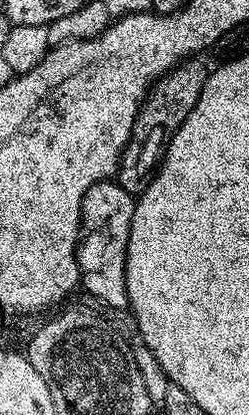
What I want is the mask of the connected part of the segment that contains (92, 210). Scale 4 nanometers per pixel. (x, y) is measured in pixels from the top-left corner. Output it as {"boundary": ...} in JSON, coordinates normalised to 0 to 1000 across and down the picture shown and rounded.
{"boundary":[[[470,434],[406,436],[353,455],[329,492],[329,559],[321,581],[333,593],[394,590],[361,641],[341,641],[321,667],[321,687],[349,696],[386,723],[442,745],[502,747],[522,733],[514,682],[506,680],[506,598],[530,547],[542,467],[498,460]]]}

